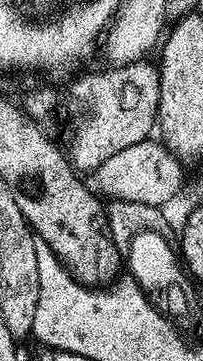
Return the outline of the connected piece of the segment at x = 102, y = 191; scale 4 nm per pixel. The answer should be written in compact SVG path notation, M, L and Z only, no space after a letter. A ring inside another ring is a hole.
M147 141L128 145L128 149L120 149L120 153L112 153L112 157L108 157L94 171L89 172L88 183L99 196L110 201L144 202L162 207L172 202L182 187L180 166L182 165L178 157L165 145L158 141Z

